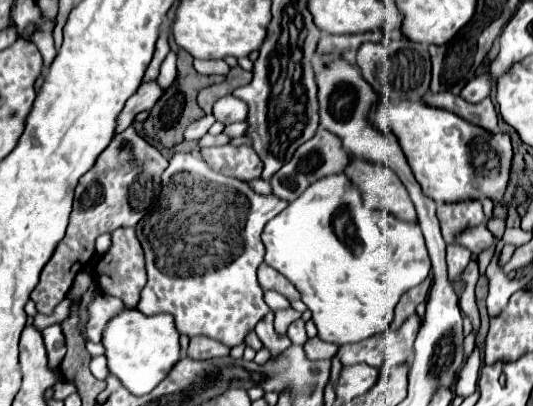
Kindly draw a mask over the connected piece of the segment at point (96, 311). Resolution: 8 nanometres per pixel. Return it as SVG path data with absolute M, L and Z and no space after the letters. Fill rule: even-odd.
M96 293L96 299L88 307L90 321L86 327L86 337L94 343L102 343L102 327L106 327L106 319L110 319L110 315L118 315L118 311L124 311L124 309L130 309L130 307L126 307L120 299Z

